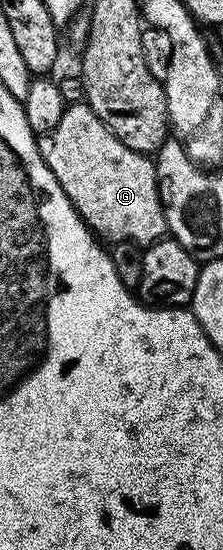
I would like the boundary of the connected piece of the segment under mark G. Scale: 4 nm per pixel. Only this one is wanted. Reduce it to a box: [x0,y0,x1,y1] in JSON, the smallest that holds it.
[38,102,165,248]

